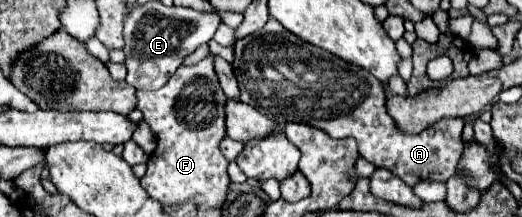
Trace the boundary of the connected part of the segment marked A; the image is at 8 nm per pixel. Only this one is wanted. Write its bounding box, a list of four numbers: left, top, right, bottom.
[231,18,463,187]

